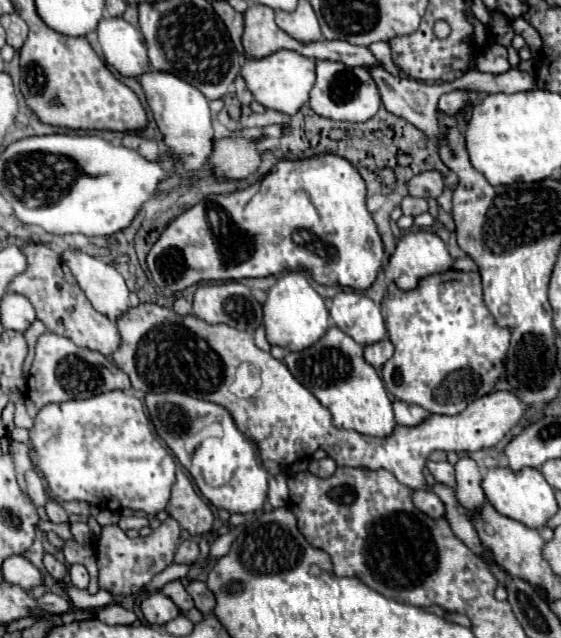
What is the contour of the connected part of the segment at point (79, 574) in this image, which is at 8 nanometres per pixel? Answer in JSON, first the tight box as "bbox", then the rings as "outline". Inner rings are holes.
{"bbox":[70,565,88,589],"outline":[[[70,565],[70,581],[72,585],[80,587],[80,589],[86,589],[88,587],[88,571],[84,565]]]}

